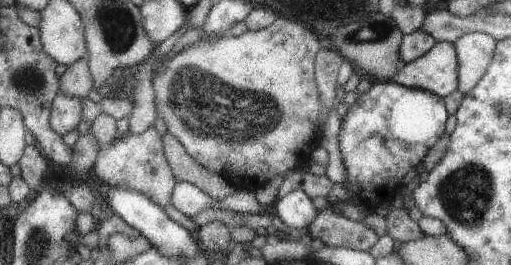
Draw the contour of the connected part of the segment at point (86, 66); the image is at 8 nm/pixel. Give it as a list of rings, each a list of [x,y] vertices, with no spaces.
[[[88,59],[68,67],[61,77],[61,91],[67,96],[85,101],[94,87],[96,88],[95,79]]]

